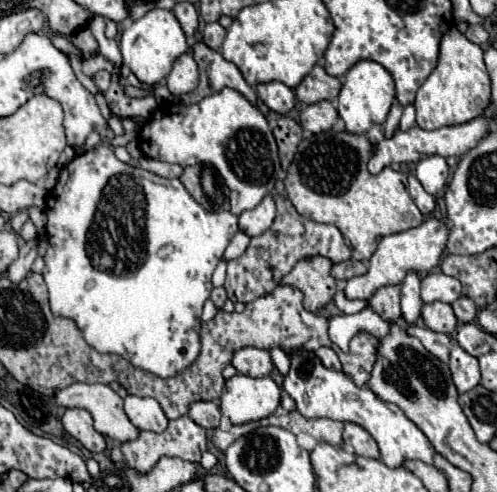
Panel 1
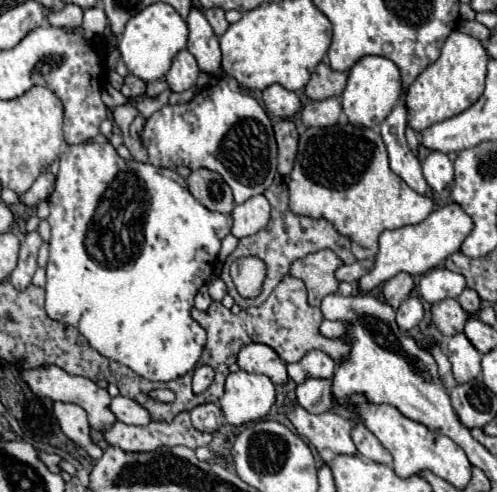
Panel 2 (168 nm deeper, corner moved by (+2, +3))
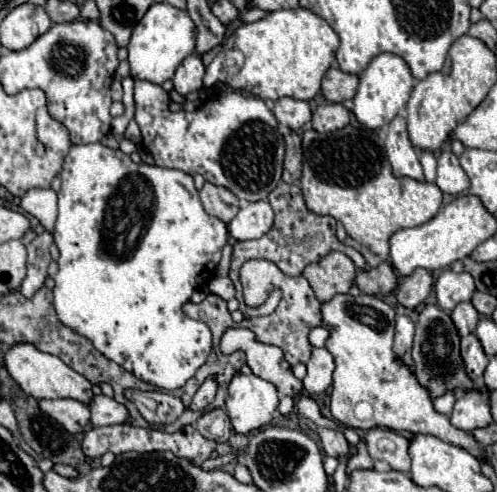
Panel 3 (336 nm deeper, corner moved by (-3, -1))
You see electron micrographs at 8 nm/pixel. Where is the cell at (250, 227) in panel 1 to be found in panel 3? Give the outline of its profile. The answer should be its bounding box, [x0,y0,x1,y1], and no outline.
[227,201,273,241]

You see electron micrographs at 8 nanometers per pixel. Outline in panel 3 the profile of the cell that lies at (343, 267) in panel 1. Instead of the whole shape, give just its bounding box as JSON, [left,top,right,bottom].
[355,263,397,295]

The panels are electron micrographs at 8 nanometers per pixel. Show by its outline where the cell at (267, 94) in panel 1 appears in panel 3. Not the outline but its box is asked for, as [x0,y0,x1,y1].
[273,97,311,131]

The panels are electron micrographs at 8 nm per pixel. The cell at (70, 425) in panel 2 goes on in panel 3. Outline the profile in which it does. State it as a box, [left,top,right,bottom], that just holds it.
[39,399,89,433]

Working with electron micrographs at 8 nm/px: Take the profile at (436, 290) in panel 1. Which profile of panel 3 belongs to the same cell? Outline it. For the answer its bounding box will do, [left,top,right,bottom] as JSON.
[435,269,475,311]

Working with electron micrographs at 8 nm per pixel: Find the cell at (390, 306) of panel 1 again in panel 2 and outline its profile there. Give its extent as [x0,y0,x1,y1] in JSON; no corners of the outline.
[382,273,414,309]

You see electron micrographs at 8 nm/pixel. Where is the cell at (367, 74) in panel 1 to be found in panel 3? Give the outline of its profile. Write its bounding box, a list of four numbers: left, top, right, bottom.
[353,53,413,129]

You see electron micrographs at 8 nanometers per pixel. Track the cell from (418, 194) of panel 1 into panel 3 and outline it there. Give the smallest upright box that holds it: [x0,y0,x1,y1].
[385,117,425,181]

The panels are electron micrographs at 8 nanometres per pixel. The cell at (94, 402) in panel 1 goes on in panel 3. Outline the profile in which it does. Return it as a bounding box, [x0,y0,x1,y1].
[5,343,93,403]

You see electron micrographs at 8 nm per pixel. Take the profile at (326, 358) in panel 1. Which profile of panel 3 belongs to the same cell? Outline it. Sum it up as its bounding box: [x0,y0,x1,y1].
[303,349,335,393]

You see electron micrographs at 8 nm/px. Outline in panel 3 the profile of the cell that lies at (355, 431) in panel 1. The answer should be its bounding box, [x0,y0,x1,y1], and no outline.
[365,427,411,473]

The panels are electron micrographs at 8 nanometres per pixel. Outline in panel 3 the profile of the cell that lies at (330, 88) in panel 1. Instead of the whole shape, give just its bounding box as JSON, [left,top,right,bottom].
[321,67,359,103]

